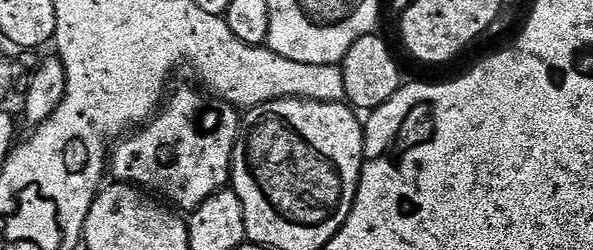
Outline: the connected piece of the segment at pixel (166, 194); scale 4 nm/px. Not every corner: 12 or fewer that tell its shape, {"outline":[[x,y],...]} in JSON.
{"outline":[[173,89],[112,145],[116,183],[191,214],[230,183],[239,112]]}

